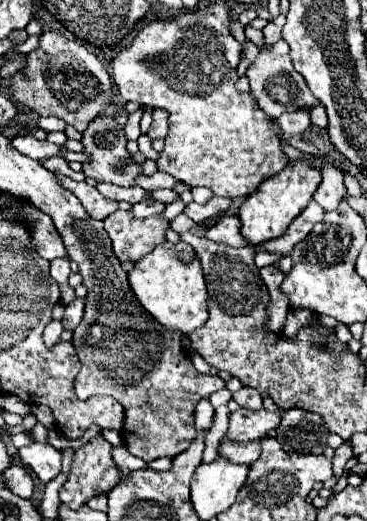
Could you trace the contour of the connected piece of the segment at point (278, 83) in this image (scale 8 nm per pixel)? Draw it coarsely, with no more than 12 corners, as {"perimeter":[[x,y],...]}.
{"perimeter":[[259,52],[251,94],[271,118],[319,104],[289,56]]}

